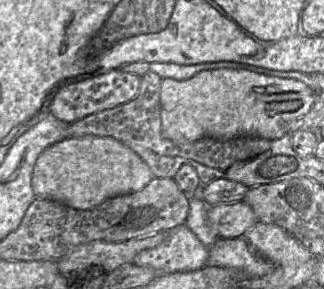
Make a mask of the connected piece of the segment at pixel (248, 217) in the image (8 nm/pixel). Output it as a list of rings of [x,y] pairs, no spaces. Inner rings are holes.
[[[243,201],[208,206],[207,215],[219,238],[226,239],[245,237],[259,222],[252,208]]]

